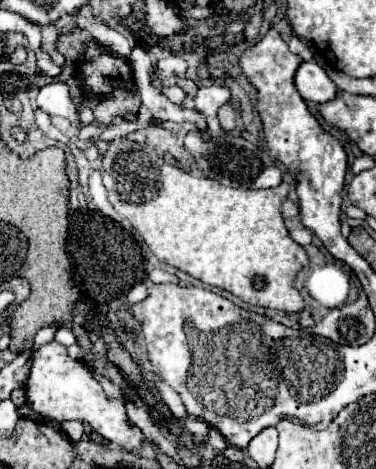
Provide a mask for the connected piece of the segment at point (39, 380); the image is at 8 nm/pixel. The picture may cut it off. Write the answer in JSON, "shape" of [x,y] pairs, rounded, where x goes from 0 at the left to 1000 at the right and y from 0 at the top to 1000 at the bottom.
{"shape":[[[130,727],[104,744],[93,744],[82,765],[82,791],[66,817],[66,838],[72,838],[77,868],[120,893],[141,893],[157,902],[205,893],[215,902],[231,902],[253,923],[263,923],[285,940],[322,949],[322,957],[332,962],[375,957],[380,949],[386,928],[375,923],[370,910],[359,910],[343,898],[332,859],[285,851],[269,821],[247,804],[242,783],[226,778],[221,770],[189,765],[178,757],[178,740],[152,727]]]}

